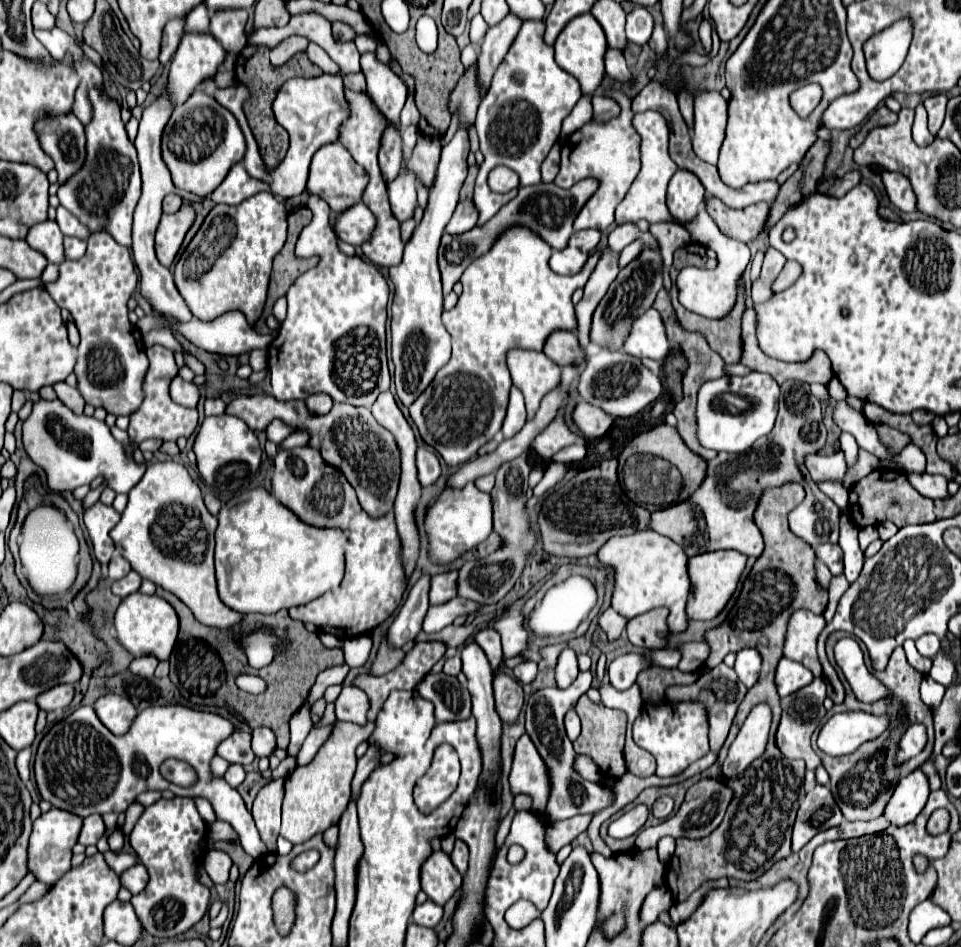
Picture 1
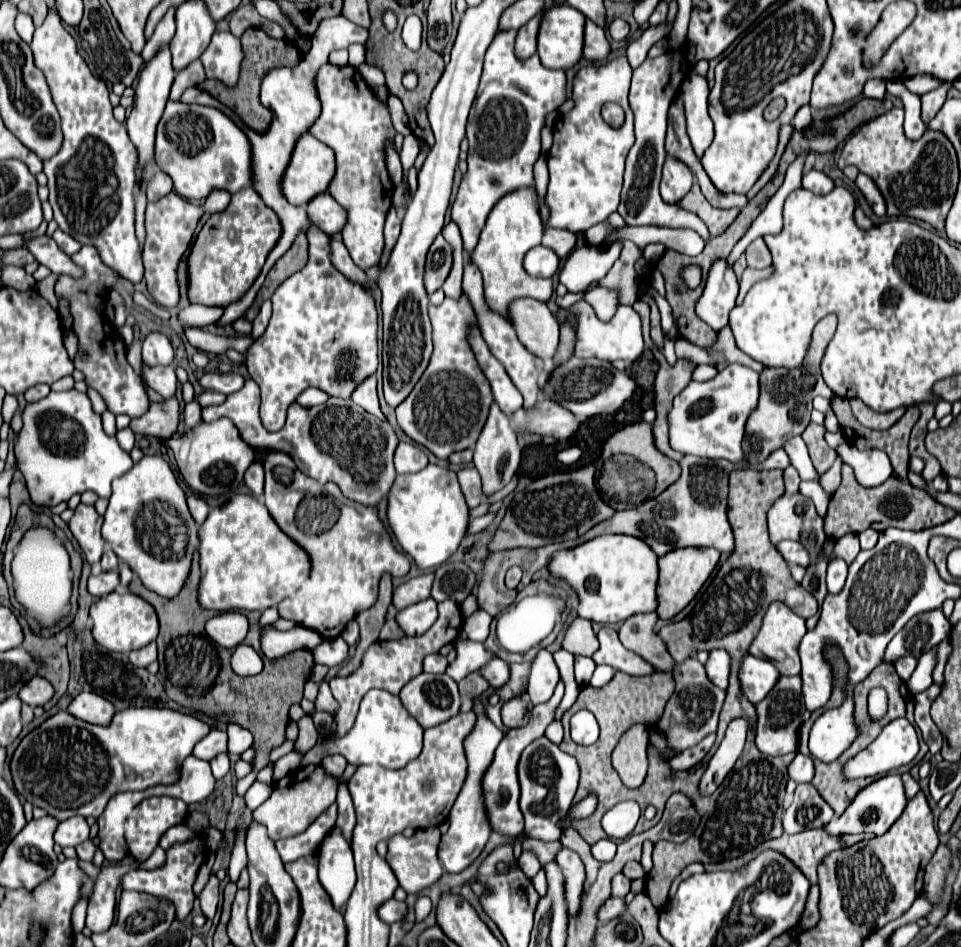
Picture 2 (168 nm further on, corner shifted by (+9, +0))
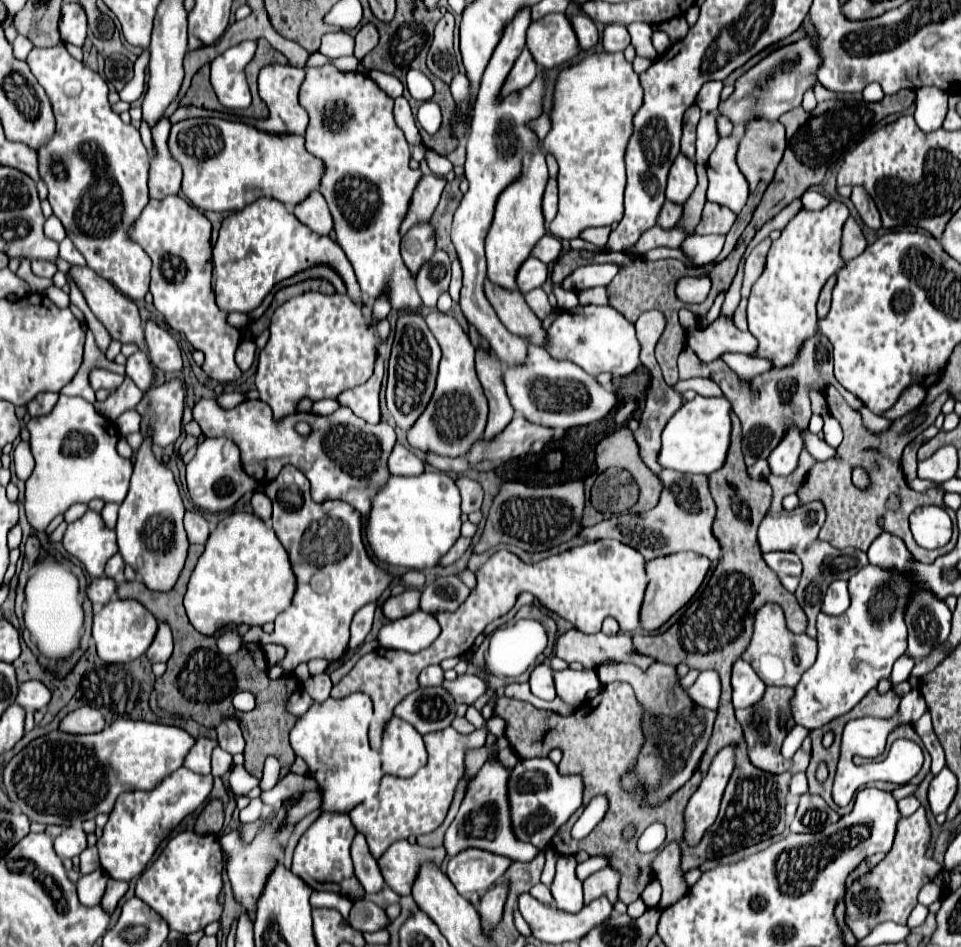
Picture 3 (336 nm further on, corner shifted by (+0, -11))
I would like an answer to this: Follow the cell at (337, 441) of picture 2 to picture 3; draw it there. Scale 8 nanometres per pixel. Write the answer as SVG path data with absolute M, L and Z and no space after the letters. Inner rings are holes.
M203 399L193 407L193 417L207 437L233 439L241 449L243 469L259 479L261 485L275 479L285 465L293 465L311 481L311 495L315 501L323 503L327 499L341 499L361 511L363 517L369 515L373 497L391 477L387 459L397 441L395 429L387 423L371 425L347 407L339 407L327 417L295 413L289 415L289 419L283 419L283 423L275 423L271 407L261 399L243 401L229 411L221 409L213 399ZM301 421L311 427L309 435L297 433L295 425Z

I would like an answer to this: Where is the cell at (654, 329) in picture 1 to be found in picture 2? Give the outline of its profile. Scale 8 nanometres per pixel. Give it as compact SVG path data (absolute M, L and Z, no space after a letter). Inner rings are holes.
M584 300L576 302L574 306L570 306L566 310L558 310L554 316L560 326L566 322L572 322L572 328L576 330L576 342L574 342L576 358L598 358L598 360L606 360L606 362L614 362L614 360L634 362L644 350L640 316L634 312L632 306L618 306L618 312L608 322L598 320L594 308L590 304L586 304Z

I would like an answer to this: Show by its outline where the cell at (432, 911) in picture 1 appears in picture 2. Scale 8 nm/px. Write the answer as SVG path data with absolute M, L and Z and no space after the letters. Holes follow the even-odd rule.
M386 900L386 904L380 904L378 908L378 916L382 922L392 924L392 922L402 922L406 916L406 904L398 902L398 900Z

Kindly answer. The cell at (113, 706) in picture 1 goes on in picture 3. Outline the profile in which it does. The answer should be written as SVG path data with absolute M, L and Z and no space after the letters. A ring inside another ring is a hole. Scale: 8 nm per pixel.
M81 707L81 709L75 709L71 711L63 721L61 721L61 731L67 731L67 733L77 733L77 735L83 735L83 733L99 733L105 729L105 717L101 711L97 711L95 707Z

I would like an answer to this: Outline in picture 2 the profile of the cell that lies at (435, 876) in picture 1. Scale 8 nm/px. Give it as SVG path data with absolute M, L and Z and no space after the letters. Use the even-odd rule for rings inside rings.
M424 828L418 830L412 838L406 838L402 834L396 834L388 840L388 852L386 852L386 862L394 870L394 876L406 892L418 894L422 888L434 884L442 874L444 868L438 860L438 840L440 840L440 830L438 828Z

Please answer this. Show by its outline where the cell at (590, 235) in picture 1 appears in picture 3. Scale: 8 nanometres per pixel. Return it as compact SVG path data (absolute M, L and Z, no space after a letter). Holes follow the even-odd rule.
M545 235L537 245L535 245L535 251L533 255L541 261L545 261L547 265L553 265L563 253L563 245L559 239L555 239L553 235Z

